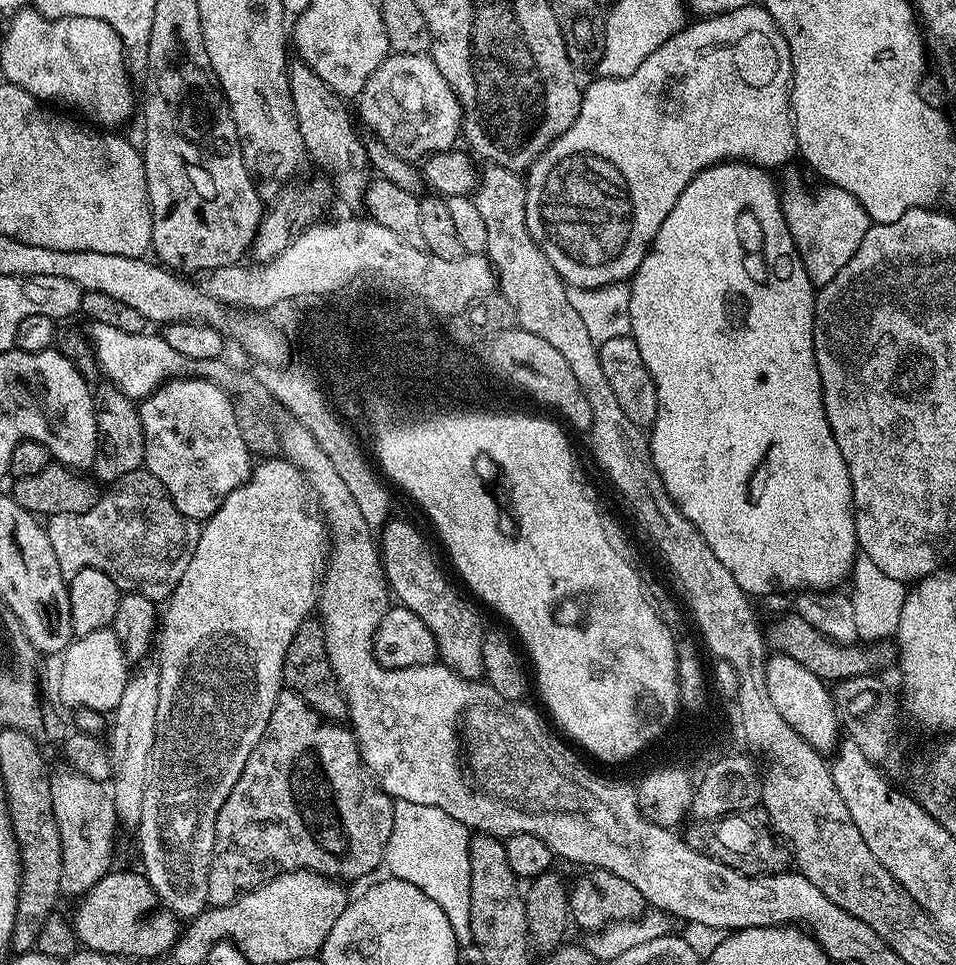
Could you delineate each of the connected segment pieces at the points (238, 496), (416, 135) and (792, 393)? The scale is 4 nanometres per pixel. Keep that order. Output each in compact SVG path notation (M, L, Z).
M264 458L253 467L252 477L242 486L238 486L238 490L231 492L222 502L222 506L218 506L216 513L203 521L198 546L194 546L194 554L190 558L190 566L186 566L186 574L182 574L178 586L166 601L168 609L165 612L163 609L162 623L158 628L160 681L158 682L157 728L154 734L152 759L146 782L146 794L143 795L138 833L140 833L140 860L144 863L142 871L147 876L152 889L156 891L157 901L178 918L197 916L208 904L208 875L214 850L214 830L218 822L218 810L222 810L222 802L230 798L230 790L234 790L234 782L238 782L242 774L242 766L246 766L246 758L250 758L254 746L258 746L258 742L264 737L266 722L270 722L270 714L274 710L284 684L286 650L290 650L290 642L294 642L294 634L298 634L304 621L317 611L320 583L329 551L330 541L324 518L320 514L320 509L303 474L288 460Z
M402 53L389 54L378 66L378 70L374 70L374 74L370 74L370 78L366 82L366 86L360 92L358 97L360 103L360 116L364 119L364 124L369 128L371 135L377 140L381 140L387 148L394 154L398 154L402 159L409 162L420 162L429 156L433 156L435 152L450 152L457 147L456 139L459 141L462 136L462 125L464 122L464 110L460 107L460 97L454 94L454 90L446 82L446 78L442 78L442 74L438 70L438 66L432 61L431 55L418 53Z
M729 160L702 170L682 190L674 210L666 214L666 222L658 230L642 266L630 281L630 333L642 354L642 362L650 370L656 383L658 410L656 420L650 429L648 445L652 461L680 512L696 527L698 534L714 550L714 558L730 570L734 582L749 597L772 596L775 592L799 594L805 590L832 590L839 580L849 579L852 563L858 555L856 543L856 509L852 507L852 483L834 442L834 434L828 425L822 394L822 378L818 374L814 354L814 314L816 313L816 292L812 279L806 274L806 266L800 260L790 226L786 226L782 192L772 181L771 171L756 164Z

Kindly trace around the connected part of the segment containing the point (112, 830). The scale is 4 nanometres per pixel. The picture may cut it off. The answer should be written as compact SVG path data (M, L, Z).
M67 762L51 769L48 781L54 806L54 818L58 822L58 834L62 838L61 893L65 897L79 898L89 892L113 867L112 843L116 840L118 821L109 789L101 781L86 778Z

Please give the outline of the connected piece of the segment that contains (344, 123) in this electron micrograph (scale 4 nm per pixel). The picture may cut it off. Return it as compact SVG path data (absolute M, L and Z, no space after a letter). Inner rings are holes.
M296 62L288 69L290 82L290 98L294 98L294 114L298 118L298 130L304 139L304 150L327 168L327 175L334 181L334 192L344 204L352 208L360 208L370 183L370 165L364 149L362 136L352 126L352 118L348 114L345 101L310 66Z

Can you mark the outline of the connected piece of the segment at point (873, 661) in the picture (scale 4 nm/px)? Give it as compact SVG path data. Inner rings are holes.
M795 614L784 616L772 624L772 629L767 629L766 640L772 644L777 653L786 658L794 658L801 666L806 666L810 674L825 682L839 682L846 678L859 676L875 676L884 674L888 667L895 665L898 660L898 648L891 639L873 640L871 642L857 642L855 644L839 644L826 638L806 618Z

